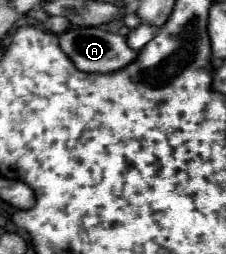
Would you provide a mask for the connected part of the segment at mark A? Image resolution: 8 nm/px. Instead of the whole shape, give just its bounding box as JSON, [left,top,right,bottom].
[60,28,136,74]

